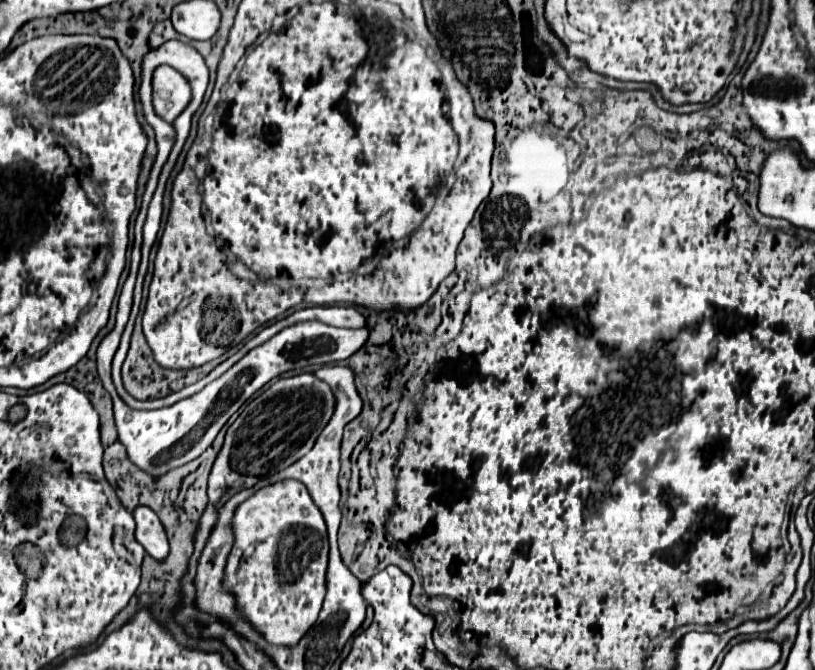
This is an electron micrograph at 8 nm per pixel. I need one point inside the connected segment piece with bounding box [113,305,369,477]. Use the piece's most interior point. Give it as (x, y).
(156, 441)

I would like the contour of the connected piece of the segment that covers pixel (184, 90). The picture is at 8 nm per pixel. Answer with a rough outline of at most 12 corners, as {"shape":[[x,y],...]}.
{"shape":[[169,65],[153,75],[153,107],[173,123],[191,101],[189,81]]}

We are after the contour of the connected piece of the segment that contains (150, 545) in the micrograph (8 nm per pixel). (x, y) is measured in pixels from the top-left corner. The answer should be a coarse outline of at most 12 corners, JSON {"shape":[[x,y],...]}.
{"shape":[[149,507],[133,517],[137,541],[153,559],[169,555],[169,541],[159,517]]}

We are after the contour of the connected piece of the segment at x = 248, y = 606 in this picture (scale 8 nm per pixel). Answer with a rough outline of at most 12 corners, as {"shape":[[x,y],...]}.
{"shape":[[295,479],[237,507],[223,585],[275,645],[325,597],[327,527]]}

